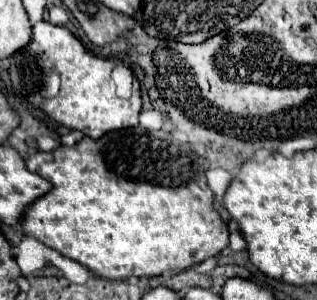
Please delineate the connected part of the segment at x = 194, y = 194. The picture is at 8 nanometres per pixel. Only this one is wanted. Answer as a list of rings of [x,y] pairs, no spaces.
[[[141,126],[135,128],[125,128],[125,130],[117,130],[117,132],[109,132],[99,140],[93,140],[89,136],[85,136],[85,140],[81,140],[75,146],[61,146],[51,152],[37,152],[33,156],[27,158],[27,166],[37,166],[37,174],[45,180],[49,180],[53,184],[53,190],[45,196],[41,196],[23,216],[21,222],[21,230],[25,232],[25,236],[35,236],[37,240],[41,240],[45,246],[61,252],[63,256],[81,262],[83,266],[87,266],[93,274],[107,278],[107,280],[129,280],[133,276],[141,278],[141,276],[159,276],[163,272],[169,270],[187,270],[211,256],[221,254],[223,248],[229,246],[229,228],[227,224],[221,220],[221,214],[213,208],[215,196],[213,192],[209,192],[207,180],[205,180],[205,160],[201,156],[197,156],[195,152],[191,152],[191,146],[187,142],[179,142],[175,140],[169,132],[165,130],[157,130],[157,132],[149,132]]]

